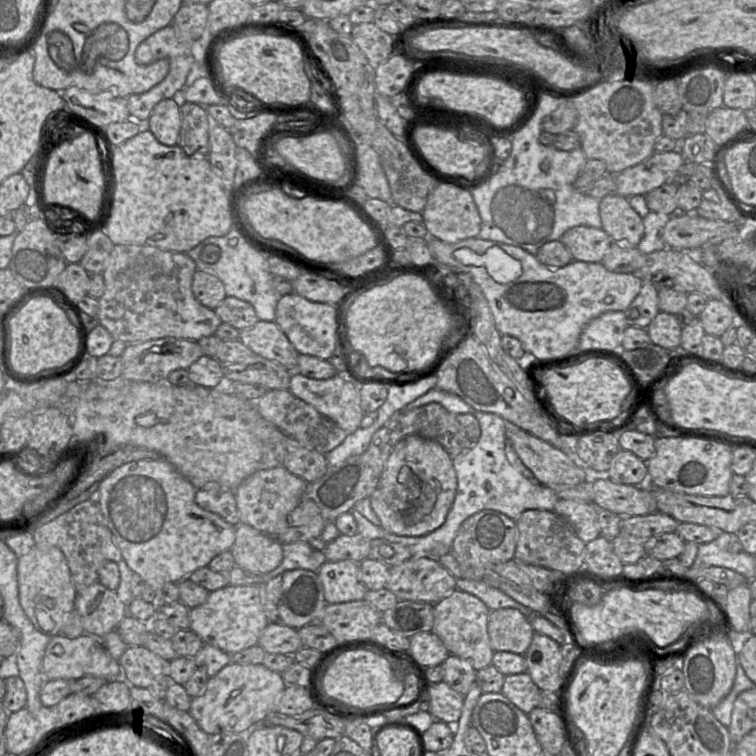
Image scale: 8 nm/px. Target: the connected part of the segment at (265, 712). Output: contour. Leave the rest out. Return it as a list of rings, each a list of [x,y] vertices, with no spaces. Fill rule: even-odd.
[[[230,663],[215,676],[209,678],[204,693],[192,698],[189,713],[198,726],[209,736],[220,733],[241,733],[253,725],[262,725],[265,720],[276,713],[279,697],[286,688],[286,683],[280,673],[271,671],[265,666]]]

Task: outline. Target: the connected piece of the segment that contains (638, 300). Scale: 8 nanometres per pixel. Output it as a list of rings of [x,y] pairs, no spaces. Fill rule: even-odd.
[[[643,282],[640,292],[624,312],[629,326],[646,329],[659,312],[658,288],[651,282]]]

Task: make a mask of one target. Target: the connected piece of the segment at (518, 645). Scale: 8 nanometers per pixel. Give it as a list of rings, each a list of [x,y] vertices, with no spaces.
[[[503,608],[490,611],[488,636],[494,652],[507,651],[524,655],[534,633],[529,619],[519,610]]]

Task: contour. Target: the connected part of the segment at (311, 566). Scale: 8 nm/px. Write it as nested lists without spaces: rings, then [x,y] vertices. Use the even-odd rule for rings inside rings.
[[[299,541],[282,544],[283,559],[279,566],[264,576],[264,583],[269,582],[278,575],[294,569],[317,572],[326,562],[322,551],[313,548],[309,542]]]

